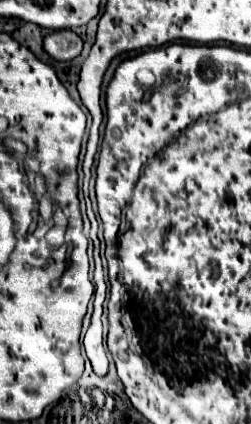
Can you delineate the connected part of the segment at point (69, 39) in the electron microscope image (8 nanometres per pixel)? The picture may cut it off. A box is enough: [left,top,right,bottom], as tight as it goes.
[45,30,83,60]

